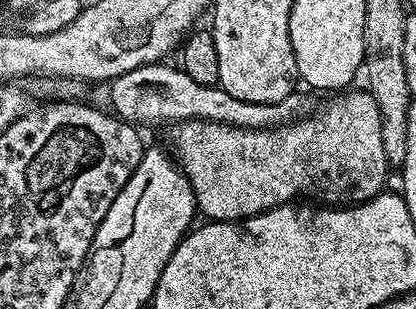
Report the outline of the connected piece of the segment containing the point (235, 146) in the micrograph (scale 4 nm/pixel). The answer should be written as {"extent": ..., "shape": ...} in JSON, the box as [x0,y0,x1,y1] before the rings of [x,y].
{"extent":[170,90,389,222],"shape":[[[343,90],[332,95],[331,100],[324,108],[316,107],[310,114],[292,124],[281,124],[277,128],[238,128],[232,124],[221,124],[218,120],[181,120],[170,125],[171,148],[170,155],[173,157],[183,175],[187,177],[189,186],[195,195],[195,206],[200,213],[203,212],[208,221],[211,222],[242,222],[248,220],[250,216],[256,216],[262,212],[267,212],[271,208],[279,208],[283,204],[290,204],[298,201],[298,196],[308,196],[308,201],[318,202],[323,206],[350,206],[352,204],[364,204],[366,200],[372,200],[384,191],[384,177],[389,171],[382,150],[381,138],[381,114],[378,112],[377,102],[371,97],[367,90],[362,92],[351,92],[355,90]]]}

